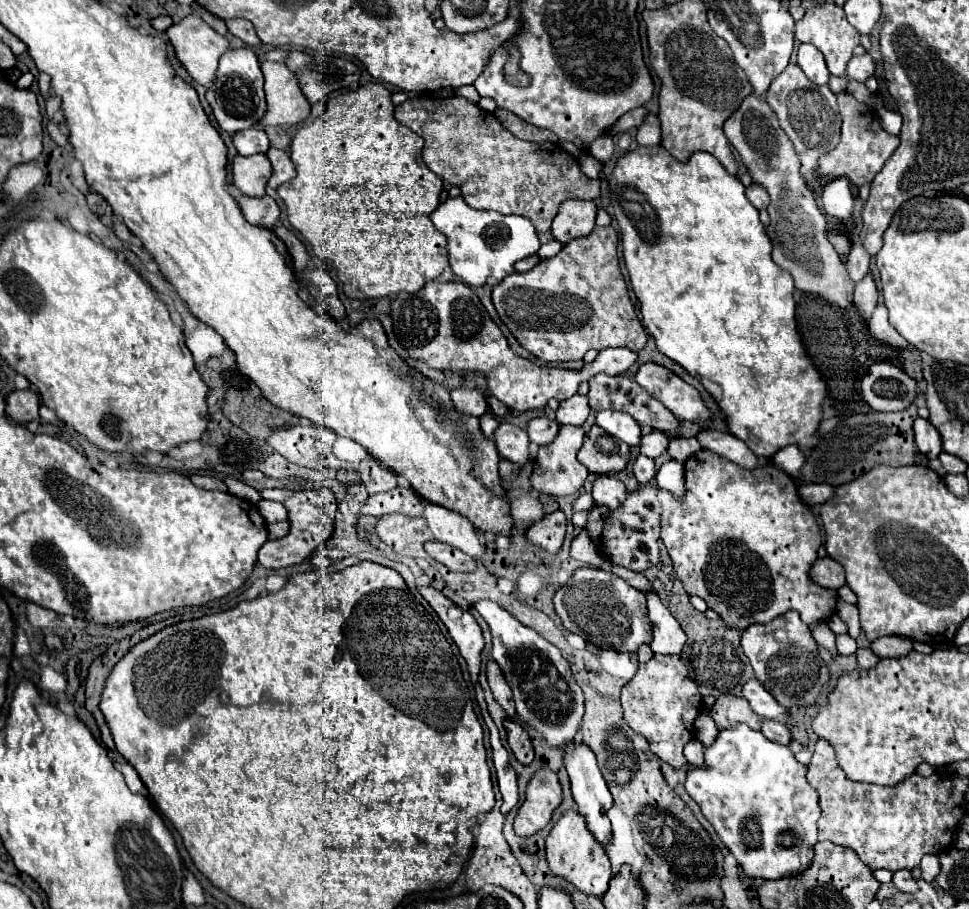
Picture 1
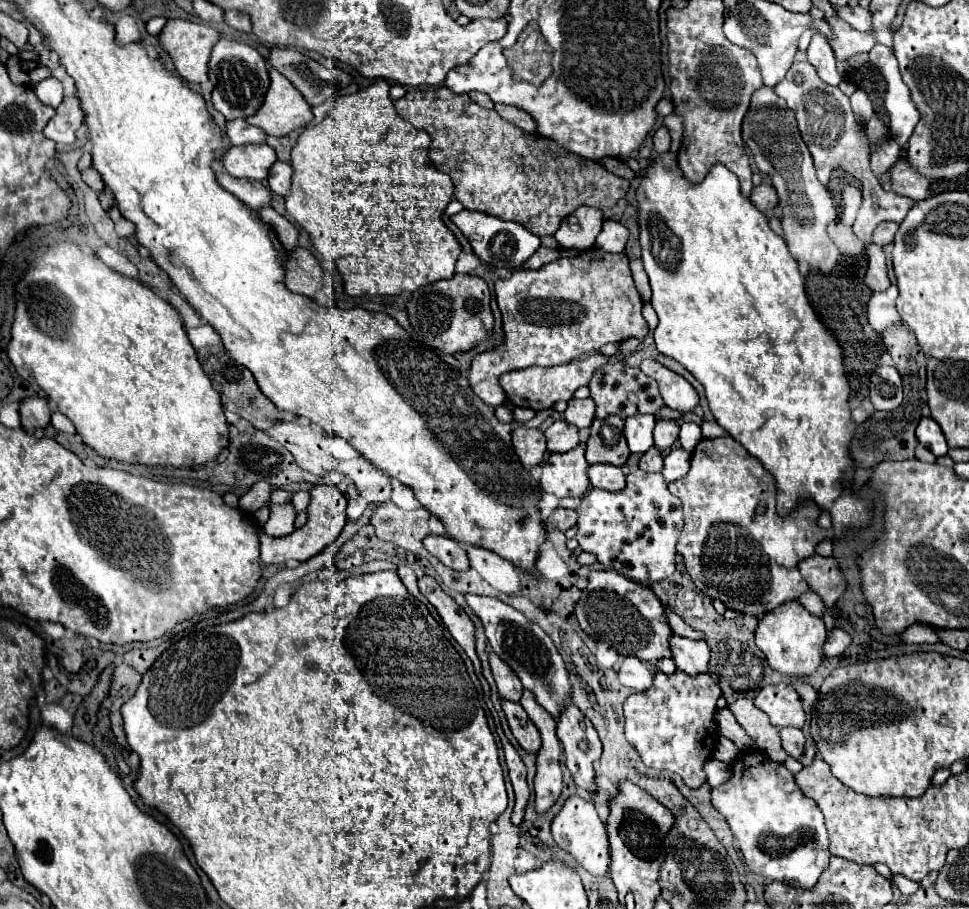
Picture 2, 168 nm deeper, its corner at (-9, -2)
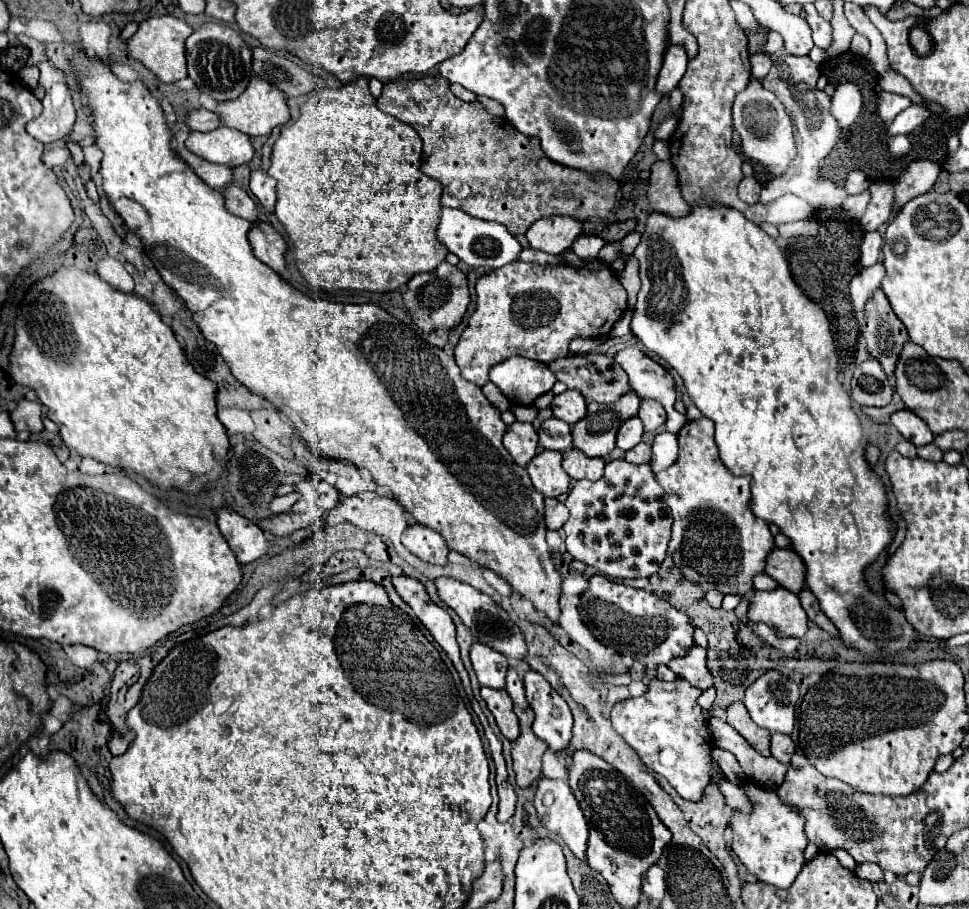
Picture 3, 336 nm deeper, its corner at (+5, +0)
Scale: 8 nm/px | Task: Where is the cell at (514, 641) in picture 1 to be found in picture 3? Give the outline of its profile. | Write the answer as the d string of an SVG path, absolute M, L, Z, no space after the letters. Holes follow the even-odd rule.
M438 577L434 583L436 583L436 591L438 591L440 599L458 613L458 617L470 629L470 633L472 633L472 637L476 641L482 641L488 647L498 649L508 659L524 661L526 643L524 643L524 637L522 637L522 631L518 629L518 625L510 619L510 615L490 595L484 595L478 589L466 585L462 581L458 581L458 579L452 579L452 577Z

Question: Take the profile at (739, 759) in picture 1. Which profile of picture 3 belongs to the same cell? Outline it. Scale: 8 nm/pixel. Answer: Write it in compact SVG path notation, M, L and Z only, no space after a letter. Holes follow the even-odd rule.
M744 781L744 787L748 797L754 801L754 811L750 815L732 815L732 849L744 863L744 867L758 877L758 881L774 885L778 889L788 889L804 867L804 849L808 843L808 837L804 833L804 819L796 813L796 809L790 809L790 805L782 805L774 789L760 787L750 781Z

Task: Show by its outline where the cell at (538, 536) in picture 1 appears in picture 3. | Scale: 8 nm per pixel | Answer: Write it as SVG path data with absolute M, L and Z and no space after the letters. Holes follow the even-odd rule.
M546 499L546 525L548 529L560 529L568 519L568 509L558 499Z

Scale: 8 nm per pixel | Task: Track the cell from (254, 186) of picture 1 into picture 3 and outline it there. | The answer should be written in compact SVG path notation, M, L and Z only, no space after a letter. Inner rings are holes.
M220 125L218 129L210 131L210 133L192 131L186 139L186 147L194 155L198 155L210 163L220 163L220 165L228 165L228 167L244 165L254 157L250 137L240 131L234 131L232 127L226 127L226 125Z

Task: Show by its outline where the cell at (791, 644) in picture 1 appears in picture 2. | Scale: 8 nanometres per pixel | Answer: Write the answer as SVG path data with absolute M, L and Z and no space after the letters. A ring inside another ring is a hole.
M790 601L790 603L784 603L782 607L778 607L776 611L770 611L766 613L760 621L758 621L758 627L756 627L756 645L760 647L760 651L766 655L766 661L768 665L778 671L778 673L814 673L816 665L824 659L824 653L822 653L822 645L826 643L826 629L824 629L824 623L810 615L798 601Z

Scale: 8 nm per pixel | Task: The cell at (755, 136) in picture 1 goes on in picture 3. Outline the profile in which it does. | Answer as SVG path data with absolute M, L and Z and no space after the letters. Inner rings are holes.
M750 79L748 87L736 95L732 117L734 127L742 139L744 155L754 163L764 165L774 177L784 175L790 161L794 159L794 137L792 137L792 119L786 113L784 105L778 101L778 97L772 91L764 89L758 79Z

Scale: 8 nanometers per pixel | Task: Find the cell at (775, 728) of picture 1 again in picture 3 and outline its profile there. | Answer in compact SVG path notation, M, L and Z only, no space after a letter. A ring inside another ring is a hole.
M780 733L772 735L772 755L774 755L774 759L788 765L794 751L796 751L796 745L788 735L780 735Z

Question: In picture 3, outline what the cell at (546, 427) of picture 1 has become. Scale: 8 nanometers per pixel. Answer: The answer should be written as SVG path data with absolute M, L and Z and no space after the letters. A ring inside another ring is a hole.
M556 417L546 419L538 431L540 435L540 443L546 449L554 449L554 451L566 451L572 447L572 427Z

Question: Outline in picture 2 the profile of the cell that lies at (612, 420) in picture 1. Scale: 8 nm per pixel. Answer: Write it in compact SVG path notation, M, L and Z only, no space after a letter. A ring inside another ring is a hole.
M632 415L624 419L624 435L632 453L644 455L652 447L654 419L654 415Z

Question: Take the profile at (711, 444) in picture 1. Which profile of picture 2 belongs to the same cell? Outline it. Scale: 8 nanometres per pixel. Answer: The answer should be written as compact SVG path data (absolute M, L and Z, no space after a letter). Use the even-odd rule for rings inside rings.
M704 421L704 423L702 423L702 437L704 437L704 439L724 437L724 435L726 435L726 431L724 431L718 423L708 423L708 421Z

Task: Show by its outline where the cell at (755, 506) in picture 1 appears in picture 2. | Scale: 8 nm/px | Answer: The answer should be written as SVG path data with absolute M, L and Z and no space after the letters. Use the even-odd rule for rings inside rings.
M730 435L706 441L702 439L692 451L690 471L682 479L668 483L668 489L682 501L684 511L684 529L678 539L678 553L684 557L688 575L704 595L720 599L728 609L738 611L740 615L762 619L768 611L788 601L798 601L804 593L812 593L808 583L804 583L798 565L812 557L816 553L816 545L826 537L826 529L818 525L820 509L812 499L804 499L788 515L778 515L778 489L772 473L756 457L748 455L748 451ZM758 503L766 505L764 513L756 513Z

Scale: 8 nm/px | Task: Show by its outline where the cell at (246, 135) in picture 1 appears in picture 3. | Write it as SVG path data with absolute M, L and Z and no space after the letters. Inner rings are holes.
M194 109L194 111L188 111L186 125L196 131L212 131L220 125L220 119L216 113L212 113L208 109Z

